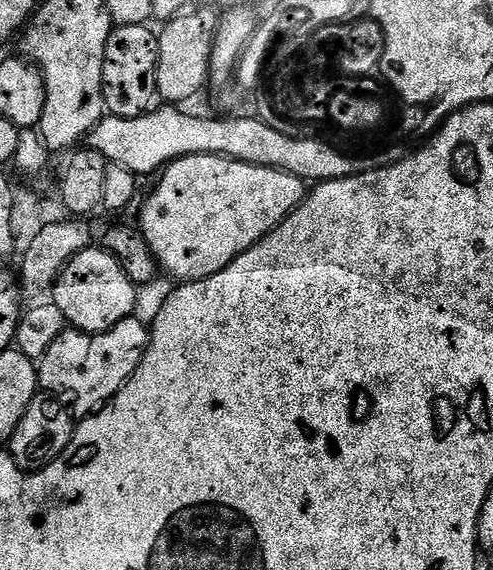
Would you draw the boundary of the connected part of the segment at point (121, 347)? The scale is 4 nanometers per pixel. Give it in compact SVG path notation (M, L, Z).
M124 318L115 324L115 328L102 334L84 334L82 330L66 328L39 360L37 381L40 389L63 403L74 419L88 418L97 413L117 395L123 384L127 384L143 360L151 330L139 318Z

